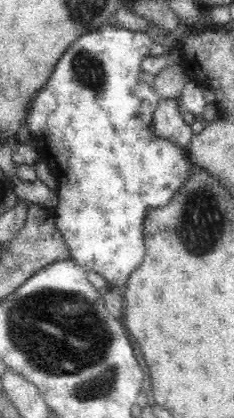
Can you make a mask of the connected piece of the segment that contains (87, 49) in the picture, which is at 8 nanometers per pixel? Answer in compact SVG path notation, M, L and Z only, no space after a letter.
M107 22L94 30L88 30L87 34L82 34L72 45L63 53L60 60L57 61L56 69L53 70L53 76L49 78L48 84L39 90L39 94L33 98L31 108L26 122L26 138L37 140L37 151L40 158L43 159L50 168L51 174L57 178L59 184L57 194L58 203L55 207L55 218L57 228L61 231L67 246L70 250L70 258L87 273L95 271L97 274L107 279L108 286L122 288L128 283L129 276L140 265L145 256L144 238L144 218L149 208L161 208L168 205L169 201L179 192L183 184L189 182L189 178L193 176L193 166L197 166L195 159L191 157L189 151L181 149L179 143L173 143L167 137L157 135L157 131L153 129L153 115L157 110L159 97L152 85L145 83L139 79L141 74L141 62L151 54L154 42L149 34L139 31L125 30L123 27L116 27L111 22Z

